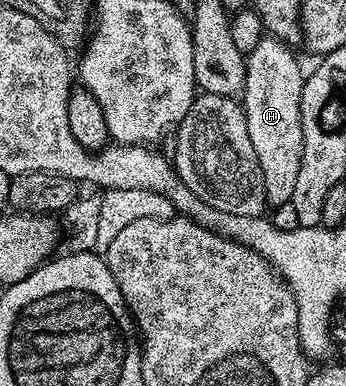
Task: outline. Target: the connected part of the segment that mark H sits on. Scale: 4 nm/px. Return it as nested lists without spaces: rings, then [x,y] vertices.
[[[264,37],[252,52],[245,55],[247,72],[241,102],[249,125],[249,141],[253,141],[253,150],[261,165],[261,181],[265,183],[265,197],[271,209],[291,201],[297,173],[301,169],[301,93],[305,71],[299,68],[294,53],[282,40]]]

